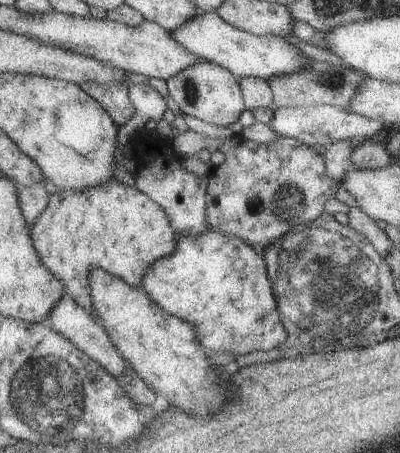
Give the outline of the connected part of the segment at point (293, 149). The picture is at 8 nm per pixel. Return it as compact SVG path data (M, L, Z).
M188 130L178 134L178 136L172 138L170 142L172 143L174 151L186 156L194 155L203 149L208 149L211 153L214 151L222 151L222 153L225 153L225 160L217 168L215 168L214 172L209 176L206 194L206 221L208 221L208 225L210 225L212 230L222 232L224 235L234 235L234 237L242 239L242 241L245 241L248 245L251 245L255 250L257 250L258 253L261 254L262 251L264 251L268 245L272 245L272 243L274 243L274 241L276 241L282 233L288 233L288 231L290 231L290 229L292 229L295 225L309 224L310 221L318 219L318 217L325 212L324 203L326 203L328 199L335 197L334 195L336 195L340 185L340 182L336 181L336 179L328 177L328 173L326 173L325 155L316 153L310 146L305 143L297 142L293 138L290 139L281 137L280 139L276 139L276 141L272 141L272 143L264 143L264 145L262 145L262 143L254 143L254 141L246 140L240 134L236 134L228 138L218 137L215 139L192 130Z

